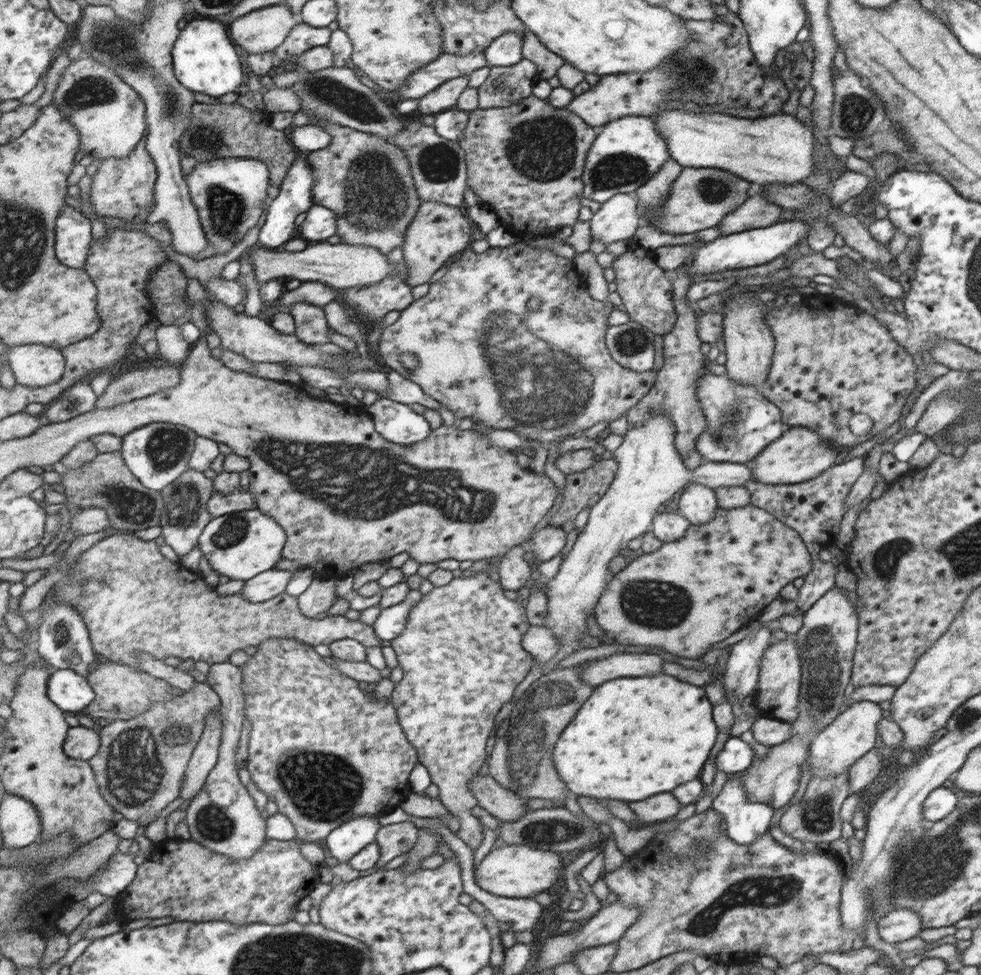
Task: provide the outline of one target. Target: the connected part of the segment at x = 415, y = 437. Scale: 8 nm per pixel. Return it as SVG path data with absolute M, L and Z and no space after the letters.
M381 396L378 400L375 400L371 405L366 407L367 412L371 413L371 420L374 420L375 430L377 430L379 436L392 443L403 445L418 443L427 438L427 435L431 432L429 424L423 419L423 415L415 413L407 405L401 404L400 402L384 399Z

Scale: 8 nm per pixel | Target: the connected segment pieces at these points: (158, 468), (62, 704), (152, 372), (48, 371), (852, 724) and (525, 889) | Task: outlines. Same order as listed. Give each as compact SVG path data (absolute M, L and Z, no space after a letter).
M157 421L125 435L122 452L127 466L147 488L162 491L190 468L197 436L195 430L185 425Z
M56 669L47 687L50 698L67 714L81 712L93 703L96 692L87 684L85 676L71 669Z
M166 361L161 366L131 368L117 377L98 398L97 409L111 408L174 388L182 380L182 370Z
M28 344L6 348L5 357L15 373L18 384L42 388L57 384L63 378L67 360L62 349L45 344Z
M857 701L844 709L844 712L839 714L831 725L815 735L810 742L810 778L839 776L843 770L847 771L851 764L855 764L855 760L871 750L878 733L878 721L882 719L881 710L877 703Z
M505 844L491 849L475 870L475 884L495 896L507 898L527 898L537 892L545 892L553 886L561 865L559 853L541 851L518 844Z

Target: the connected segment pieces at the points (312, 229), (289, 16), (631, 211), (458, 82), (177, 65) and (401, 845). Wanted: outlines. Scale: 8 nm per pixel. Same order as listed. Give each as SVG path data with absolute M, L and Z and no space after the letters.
M315 203L306 212L306 218L299 226L303 240L308 243L327 241L337 235L339 214L325 205Z
M285 3L254 10L230 23L231 38L248 54L274 53L300 17Z
M629 193L611 196L610 199L601 203L599 209L592 214L589 225L590 234L588 235L588 238L590 242L597 240L606 246L617 241L631 238L636 235L639 230L638 228L641 225L641 216L636 198Z
M469 77L451 78L417 100L417 112L423 115L437 115L457 105L458 97L469 86Z
M204 17L207 20L189 20L179 34L179 44L175 42L173 60L175 74L178 79L192 91L208 94L209 97L218 99L229 92L235 92L239 86L245 84L247 74L241 62L241 56L235 44L229 38L229 32L220 19Z
M409 821L380 826L375 834L375 842L380 854L374 867L381 868L383 864L411 850L417 842L417 827Z

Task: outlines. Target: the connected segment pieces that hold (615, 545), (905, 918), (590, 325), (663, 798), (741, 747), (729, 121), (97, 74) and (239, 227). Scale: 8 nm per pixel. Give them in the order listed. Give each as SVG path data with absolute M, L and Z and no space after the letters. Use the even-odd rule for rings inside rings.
M651 415L641 425L628 427L621 444L612 452L618 463L617 471L609 490L597 503L589 508L587 522L577 534L571 550L562 558L557 574L546 580L546 622L543 627L551 629L560 642L557 655L542 666L544 674L555 668L557 662L581 646L578 639L587 634L585 614L593 612L601 592L605 588L607 562L631 540L647 532L649 520L653 518L659 504L669 500L685 484L697 483L713 490L717 487L736 486L752 480L747 464L732 462L707 462L699 464L691 472L683 466L675 451L675 425L669 415Z
M909 908L891 909L875 921L878 936L886 943L907 940L917 936L922 929L921 918Z
M514 243L506 248L487 248L485 252L477 254L473 250L466 248L461 253L457 254L457 259L451 263L441 278L428 286L428 291L425 296L418 298L409 307L403 309L398 318L390 325L383 327L380 337L377 342L377 357L381 363L388 366L390 370L395 370L399 375L406 380L417 384L420 390L439 401L440 404L450 410L453 417L457 421L461 418L469 418L476 427L482 423L491 426L493 429L507 429L515 431L519 436L527 439L536 439L541 444L546 445L548 442L557 439L558 437L573 434L578 430L581 432L593 426L595 423L605 421L607 424L611 420L615 420L622 414L627 412L627 409L633 407L643 395L651 387L654 387L655 372L633 372L619 366L611 358L605 348L605 328L607 328L607 314L611 312L611 303L606 299L603 302L597 302L593 298L589 298L585 282L579 280L579 276L573 270L573 264L567 258L561 258L552 250L535 249L524 243ZM538 298L540 305L536 310L531 310L531 300ZM410 351L417 358L417 366L413 370L403 369L398 364L393 362L394 353L404 353Z
M669 792L651 796L651 800L641 800L641 802L627 802L631 812L637 816L639 823L653 824L661 821L669 821L679 809L681 804L675 800Z
M730 736L715 754L713 766L717 772L724 772L729 776L734 772L745 770L753 759L751 747L739 737Z
M662 110L649 118L655 133L662 137L670 158L682 167L718 169L753 186L804 184L804 180L814 172L813 133L795 116L780 114L751 120L723 113Z
M82 55L68 62L54 92L54 104L59 106L62 114L75 126L80 137L79 151L87 156L90 153L102 162L110 158L127 158L147 136L146 102L130 84L127 84L124 77L91 56Z
M253 157L216 158L208 162L198 162L186 176L186 182L198 208L207 241L218 251L216 256L229 252L263 218L263 209L266 208L265 201L271 186L270 168L265 162Z

